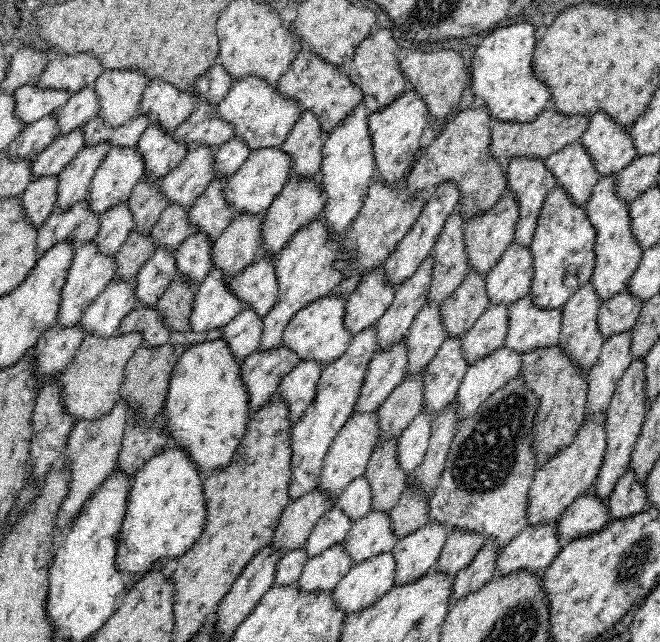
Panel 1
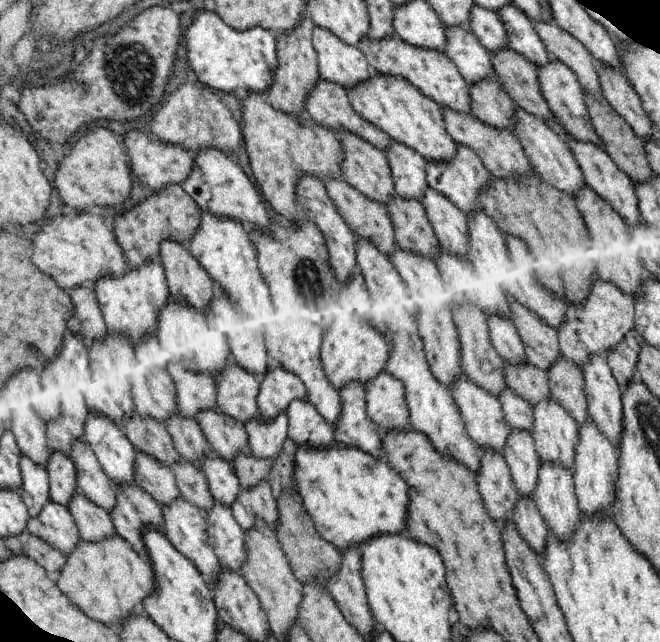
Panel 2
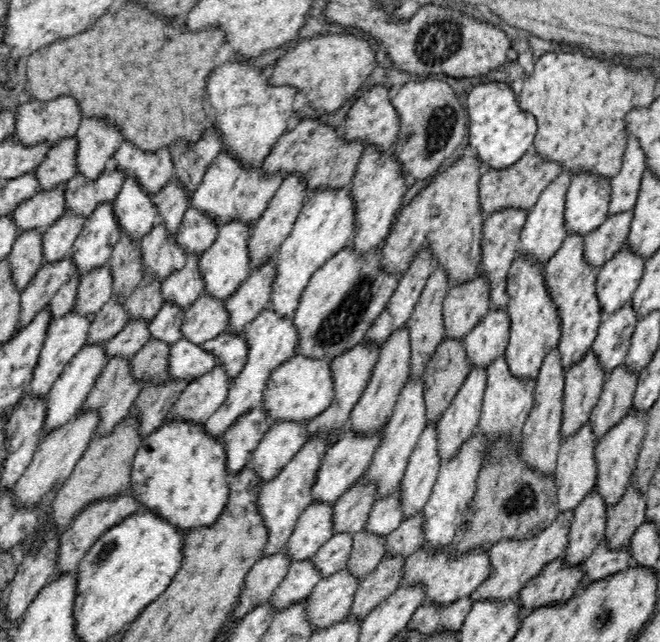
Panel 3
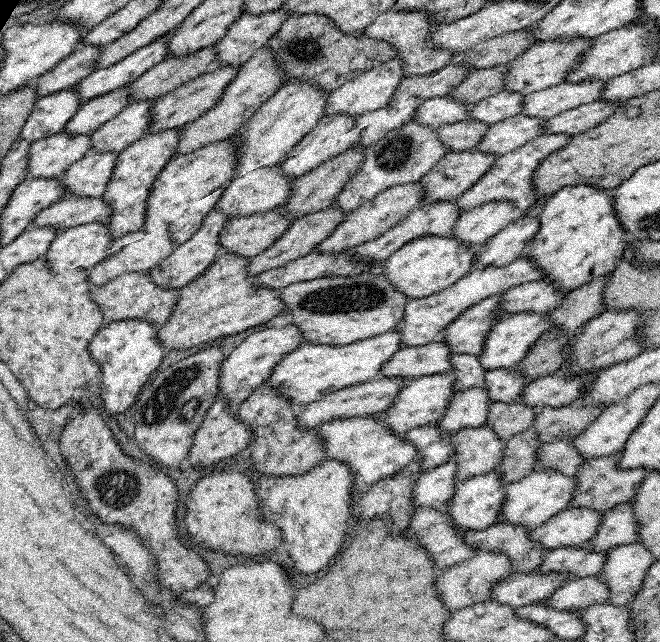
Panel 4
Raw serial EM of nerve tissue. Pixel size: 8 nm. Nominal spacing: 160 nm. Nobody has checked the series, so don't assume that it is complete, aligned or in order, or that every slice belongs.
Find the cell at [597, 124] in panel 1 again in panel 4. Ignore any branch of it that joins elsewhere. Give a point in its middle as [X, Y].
[77, 248]

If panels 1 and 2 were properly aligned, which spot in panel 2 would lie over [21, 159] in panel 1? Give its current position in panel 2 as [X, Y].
[26, 482]

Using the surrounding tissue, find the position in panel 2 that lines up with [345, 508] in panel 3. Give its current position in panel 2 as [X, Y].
[498, 402]

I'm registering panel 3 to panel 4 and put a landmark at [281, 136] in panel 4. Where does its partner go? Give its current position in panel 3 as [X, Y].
[480, 456]

